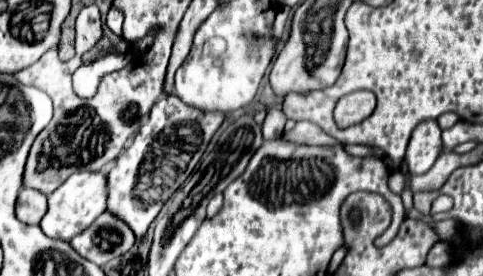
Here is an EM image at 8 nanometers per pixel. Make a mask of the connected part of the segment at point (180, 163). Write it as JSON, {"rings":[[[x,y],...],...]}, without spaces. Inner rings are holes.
{"rings":[[[164,95],[154,103],[150,119],[140,127],[132,145],[116,159],[116,165],[108,173],[108,213],[124,221],[136,239],[144,237],[150,223],[160,213],[162,205],[174,195],[174,191],[188,179],[200,161],[206,145],[216,129],[222,125],[224,115],[212,111],[198,111],[186,107],[178,97]]]}

